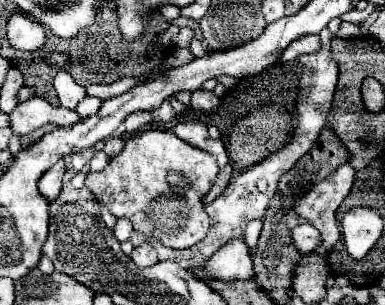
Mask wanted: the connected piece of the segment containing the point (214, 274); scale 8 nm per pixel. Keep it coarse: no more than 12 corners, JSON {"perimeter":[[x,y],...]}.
{"perimeter":[[231,238],[201,272],[207,280],[253,278],[253,254],[245,238]]}

